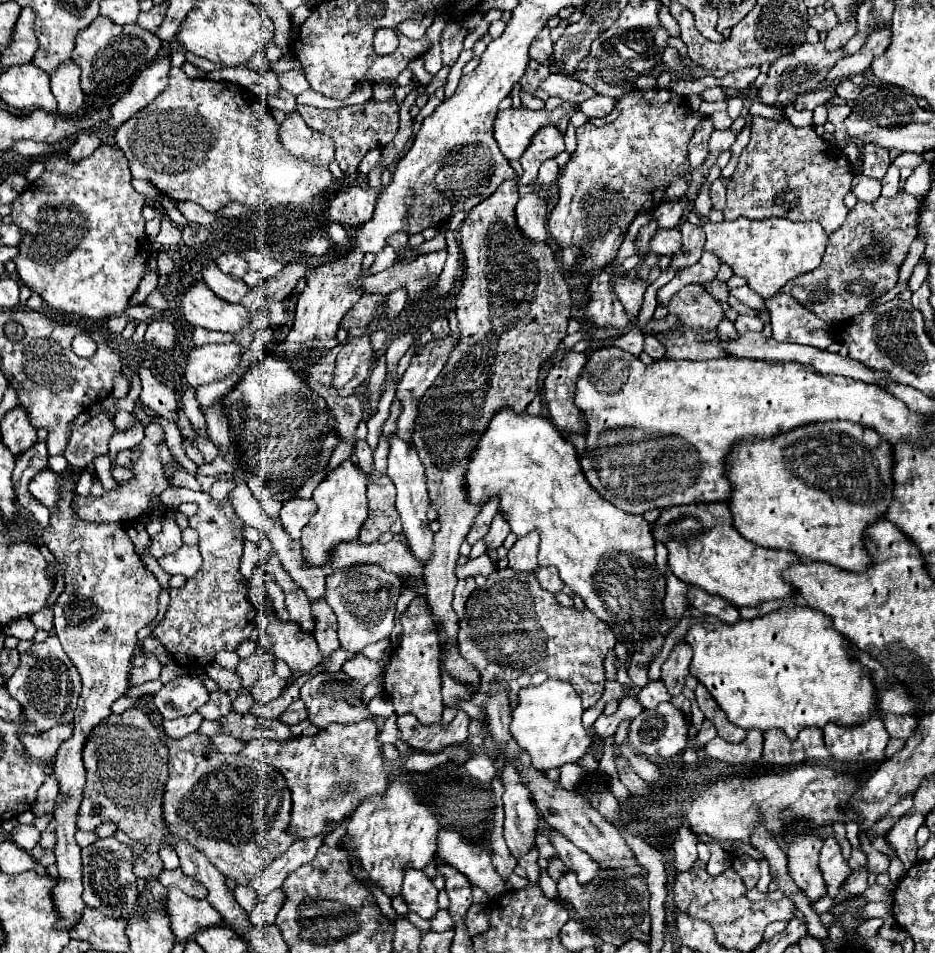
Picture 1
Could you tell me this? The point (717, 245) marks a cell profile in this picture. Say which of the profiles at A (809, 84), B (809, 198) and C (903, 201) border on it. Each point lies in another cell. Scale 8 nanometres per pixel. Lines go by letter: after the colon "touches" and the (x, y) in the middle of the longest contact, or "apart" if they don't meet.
A: apart
B: touches (781, 217)
C: touches (809, 270)

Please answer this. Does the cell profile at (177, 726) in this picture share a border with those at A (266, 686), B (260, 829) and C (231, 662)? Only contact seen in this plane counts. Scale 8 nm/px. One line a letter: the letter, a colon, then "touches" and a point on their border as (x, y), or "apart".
A: apart
B: touches (178, 738)
C: apart

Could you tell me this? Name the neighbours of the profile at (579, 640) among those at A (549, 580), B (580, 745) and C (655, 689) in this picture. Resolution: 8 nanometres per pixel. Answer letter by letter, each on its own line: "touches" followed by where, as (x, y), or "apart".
A: touches (540, 584)
B: touches (572, 686)
C: apart

